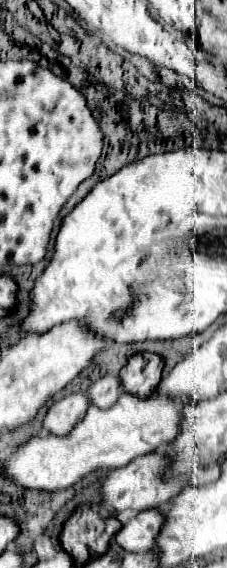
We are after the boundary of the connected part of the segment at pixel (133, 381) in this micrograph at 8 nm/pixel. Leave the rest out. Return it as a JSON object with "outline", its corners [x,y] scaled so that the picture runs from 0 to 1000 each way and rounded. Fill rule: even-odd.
{"outline":[[[683,620],[586,623],[559,637],[559,644],[533,651],[542,687],[630,697],[630,701],[674,694],[709,669],[718,644],[727,644],[718,627],[700,627]]]}

